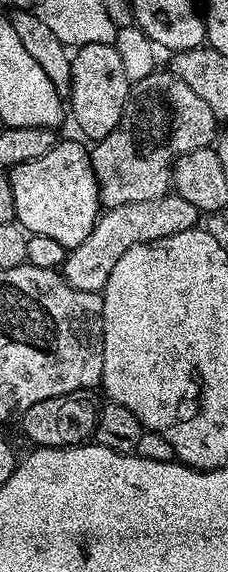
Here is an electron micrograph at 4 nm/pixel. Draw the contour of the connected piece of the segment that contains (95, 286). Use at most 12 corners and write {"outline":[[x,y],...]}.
{"outline":[[176,192],[111,206],[60,273],[105,290],[116,260],[199,225]]}

